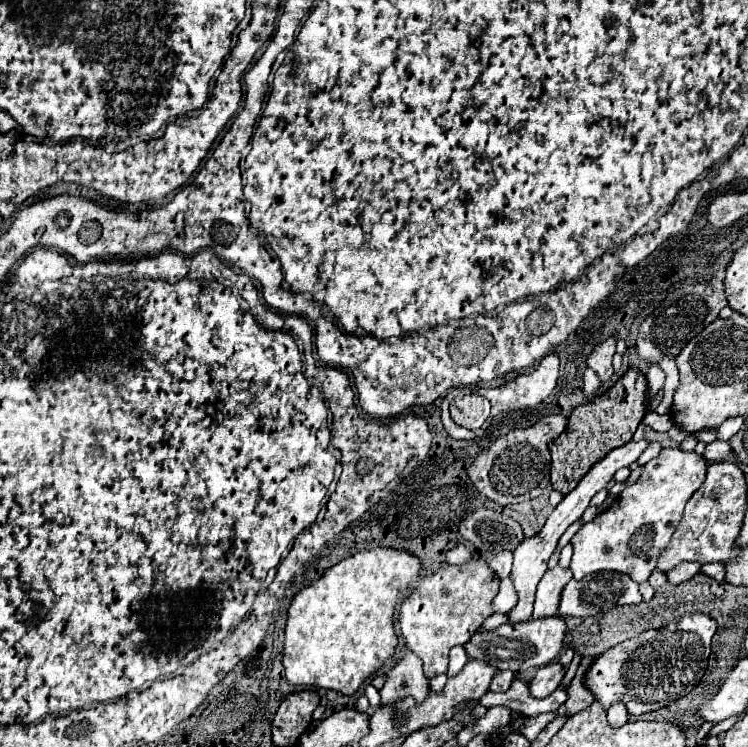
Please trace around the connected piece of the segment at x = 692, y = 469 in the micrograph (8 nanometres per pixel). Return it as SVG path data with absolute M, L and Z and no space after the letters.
M663 448L657 458L643 466L639 480L627 486L619 498L611 504L611 508L603 510L595 520L583 524L581 530L571 538L573 558L571 558L571 572L577 580L591 572L599 570L613 570L631 576L635 582L645 582L657 566L657 558L661 556L663 548L667 548L677 524L683 518L683 508L693 492L703 484L707 472L707 462L697 452L685 452L681 448Z

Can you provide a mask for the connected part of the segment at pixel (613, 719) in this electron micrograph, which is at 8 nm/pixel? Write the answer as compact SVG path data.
M613 704L613 708L607 710L607 718L609 718L609 724L611 724L613 728L619 728L621 724L625 724L625 722L629 720L629 714L627 714L625 706Z

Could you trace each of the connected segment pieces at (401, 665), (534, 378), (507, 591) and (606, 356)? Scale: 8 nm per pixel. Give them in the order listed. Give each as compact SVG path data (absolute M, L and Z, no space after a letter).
M405 650L403 658L387 674L387 682L379 692L383 706L405 700L407 696L413 696L415 702L425 700L429 694L429 680L423 674L421 660L417 660L413 652Z
M549 354L541 360L535 372L517 376L513 382L499 388L477 388L477 394L491 402L491 416L507 414L515 410L527 410L541 404L557 386L559 378L559 358Z
M509 578L501 580L501 590L499 590L499 594L493 598L493 610L505 614L505 612L509 612L509 610L515 606L515 602L517 602L517 592L515 592L511 580L509 580Z
M609 338L605 340L603 344L599 344L587 358L587 364L589 368L595 370L595 374L599 376L599 380L603 384L607 384L611 378L613 378L613 354L615 354L615 340Z

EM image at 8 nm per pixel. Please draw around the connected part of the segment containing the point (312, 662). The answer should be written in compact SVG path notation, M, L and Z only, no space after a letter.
M375 548L357 552L325 570L325 574L303 588L289 606L285 626L283 666L291 684L355 694L397 652L393 628L395 608L407 588L421 576L423 564L409 550Z

